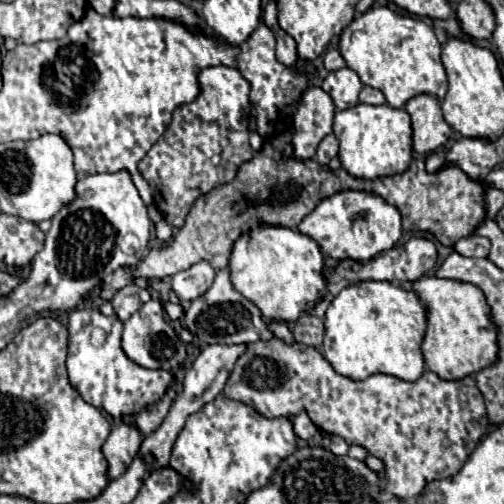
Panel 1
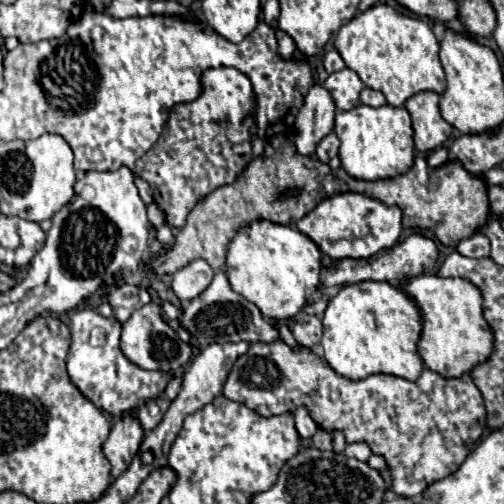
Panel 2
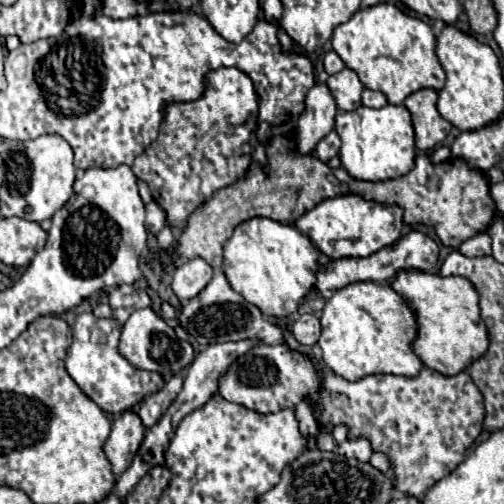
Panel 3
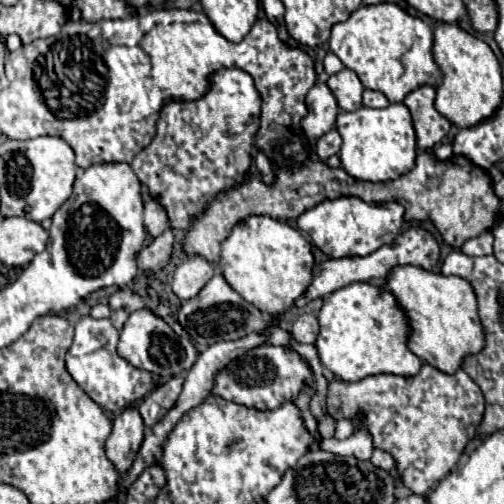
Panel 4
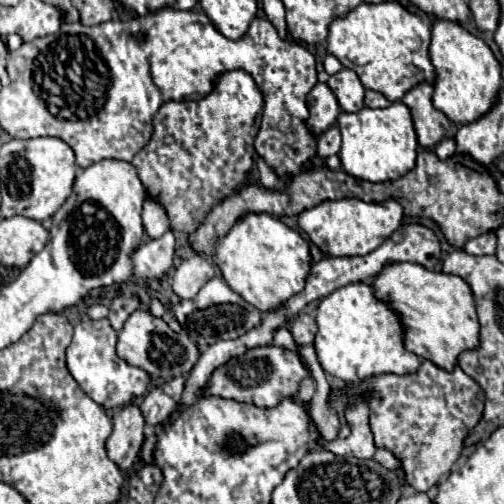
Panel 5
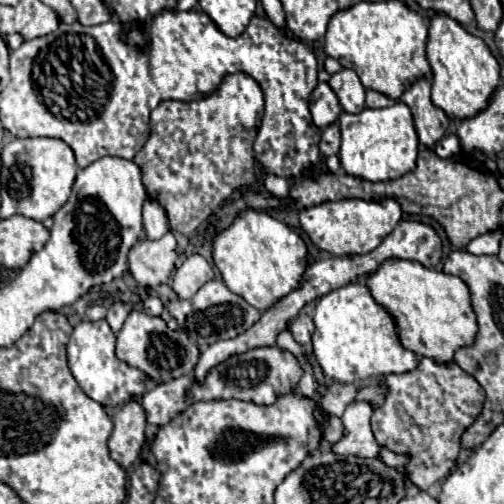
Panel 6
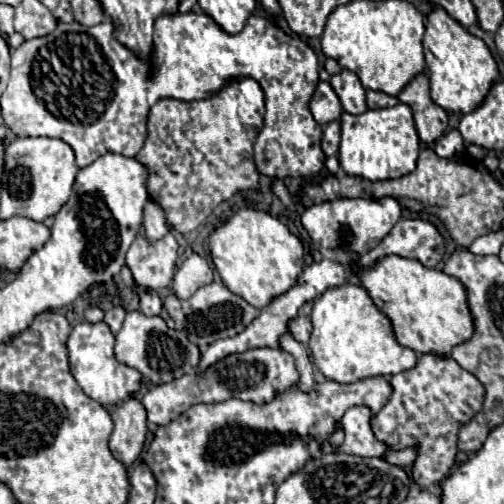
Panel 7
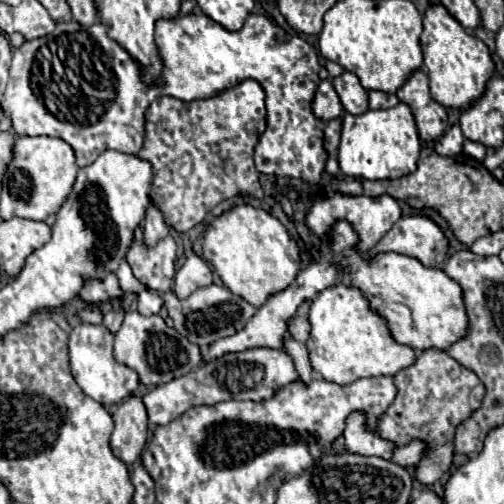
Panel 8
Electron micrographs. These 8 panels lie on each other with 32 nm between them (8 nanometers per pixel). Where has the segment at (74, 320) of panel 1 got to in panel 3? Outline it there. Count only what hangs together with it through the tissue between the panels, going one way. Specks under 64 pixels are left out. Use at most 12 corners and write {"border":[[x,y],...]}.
{"border":[[74,318],[66,370],[120,416],[164,386],[118,352],[120,326]]}

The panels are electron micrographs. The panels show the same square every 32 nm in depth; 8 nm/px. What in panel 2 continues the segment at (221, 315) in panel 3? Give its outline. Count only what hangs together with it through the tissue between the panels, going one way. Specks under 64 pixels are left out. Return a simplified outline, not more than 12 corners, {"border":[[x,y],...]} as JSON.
{"border":[[224,270],[180,316],[202,344],[272,342],[258,306]]}

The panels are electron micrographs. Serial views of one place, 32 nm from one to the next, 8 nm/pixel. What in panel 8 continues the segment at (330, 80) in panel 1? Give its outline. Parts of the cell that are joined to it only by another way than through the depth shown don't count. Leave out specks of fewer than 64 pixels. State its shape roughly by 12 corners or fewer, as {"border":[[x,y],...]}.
{"border":[[354,72],[332,78],[340,102],[350,114],[368,110],[368,92]]}

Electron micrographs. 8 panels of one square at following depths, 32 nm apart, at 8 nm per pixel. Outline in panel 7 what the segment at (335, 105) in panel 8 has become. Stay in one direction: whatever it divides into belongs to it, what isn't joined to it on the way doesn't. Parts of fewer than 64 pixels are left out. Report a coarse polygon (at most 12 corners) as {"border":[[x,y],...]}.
{"border":[[320,82],[310,100],[318,124],[340,118],[342,104],[328,82]]}

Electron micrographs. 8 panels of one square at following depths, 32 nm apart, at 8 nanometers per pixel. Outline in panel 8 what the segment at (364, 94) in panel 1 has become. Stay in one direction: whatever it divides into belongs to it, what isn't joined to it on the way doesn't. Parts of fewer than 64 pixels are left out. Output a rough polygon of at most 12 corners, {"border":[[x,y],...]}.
{"border":[[368,92],[370,108],[392,108],[400,100],[396,94]]}

